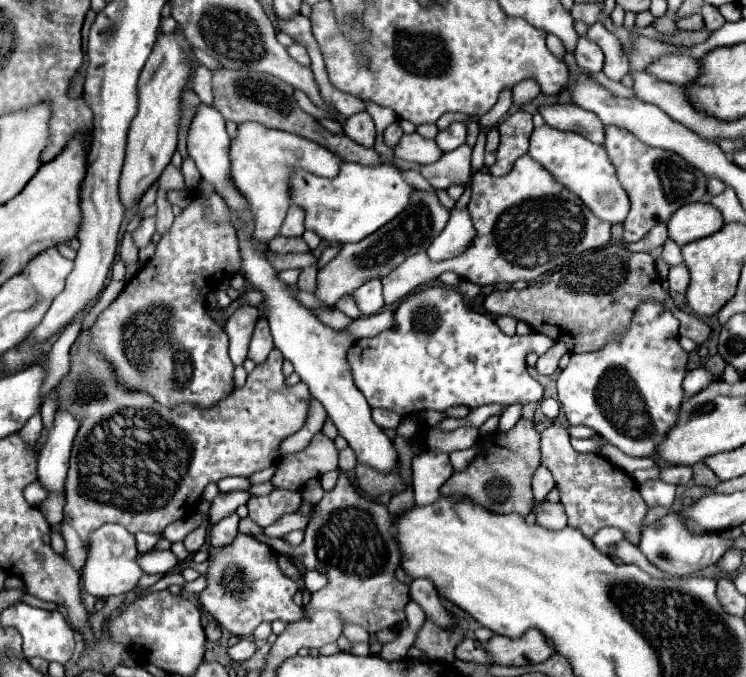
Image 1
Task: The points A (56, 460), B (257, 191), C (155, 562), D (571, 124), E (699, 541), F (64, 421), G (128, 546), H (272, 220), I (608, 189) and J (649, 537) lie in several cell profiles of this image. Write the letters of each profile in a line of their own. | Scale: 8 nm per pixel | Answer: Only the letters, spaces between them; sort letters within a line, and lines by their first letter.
A F
B H
C
D
E J
G
I

